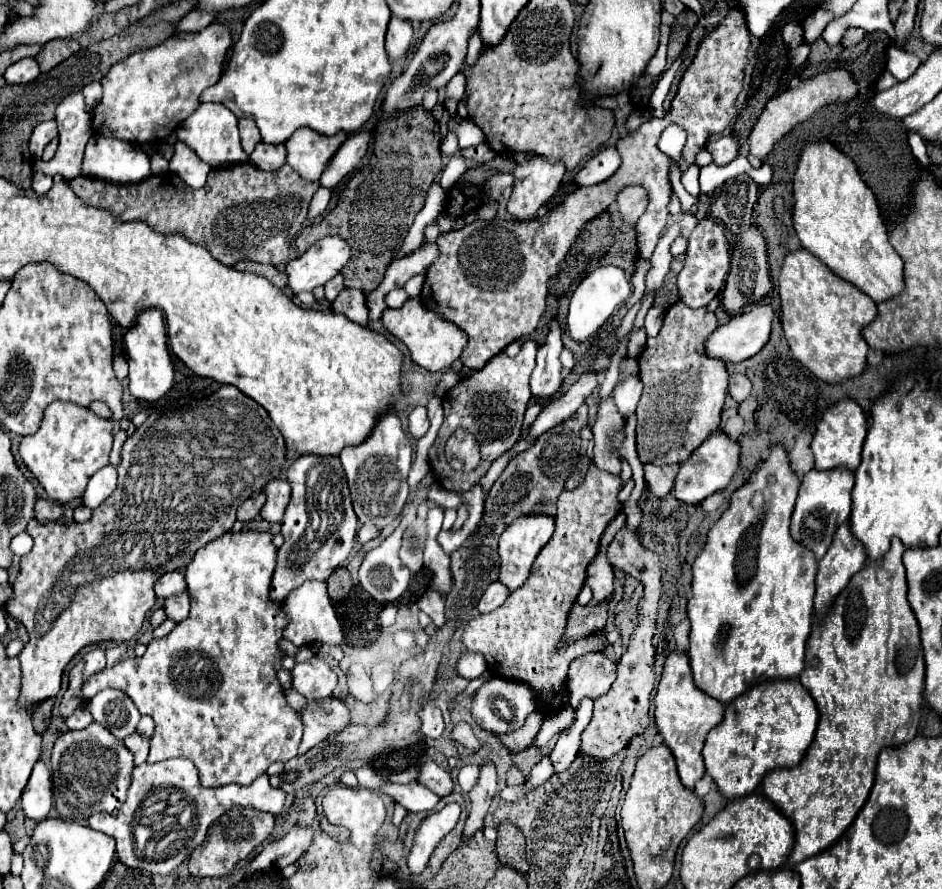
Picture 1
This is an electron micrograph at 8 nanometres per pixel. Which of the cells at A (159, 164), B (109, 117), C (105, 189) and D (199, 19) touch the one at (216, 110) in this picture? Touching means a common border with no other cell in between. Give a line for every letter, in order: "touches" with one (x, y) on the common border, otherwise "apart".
A: apart
B: touches (187, 116)
C: touches (232, 164)
D: apart

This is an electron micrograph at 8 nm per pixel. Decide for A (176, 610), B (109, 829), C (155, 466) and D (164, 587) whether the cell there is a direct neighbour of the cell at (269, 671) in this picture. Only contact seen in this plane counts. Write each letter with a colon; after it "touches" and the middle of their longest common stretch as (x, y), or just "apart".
A: touches (189, 607)
B: touches (198, 773)
C: touches (204, 546)
D: touches (184, 579)

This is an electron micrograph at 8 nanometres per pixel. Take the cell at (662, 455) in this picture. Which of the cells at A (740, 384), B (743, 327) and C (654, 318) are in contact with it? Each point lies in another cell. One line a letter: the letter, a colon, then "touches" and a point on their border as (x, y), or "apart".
A: touches (727, 381)
B: touches (709, 356)
C: touches (661, 326)

